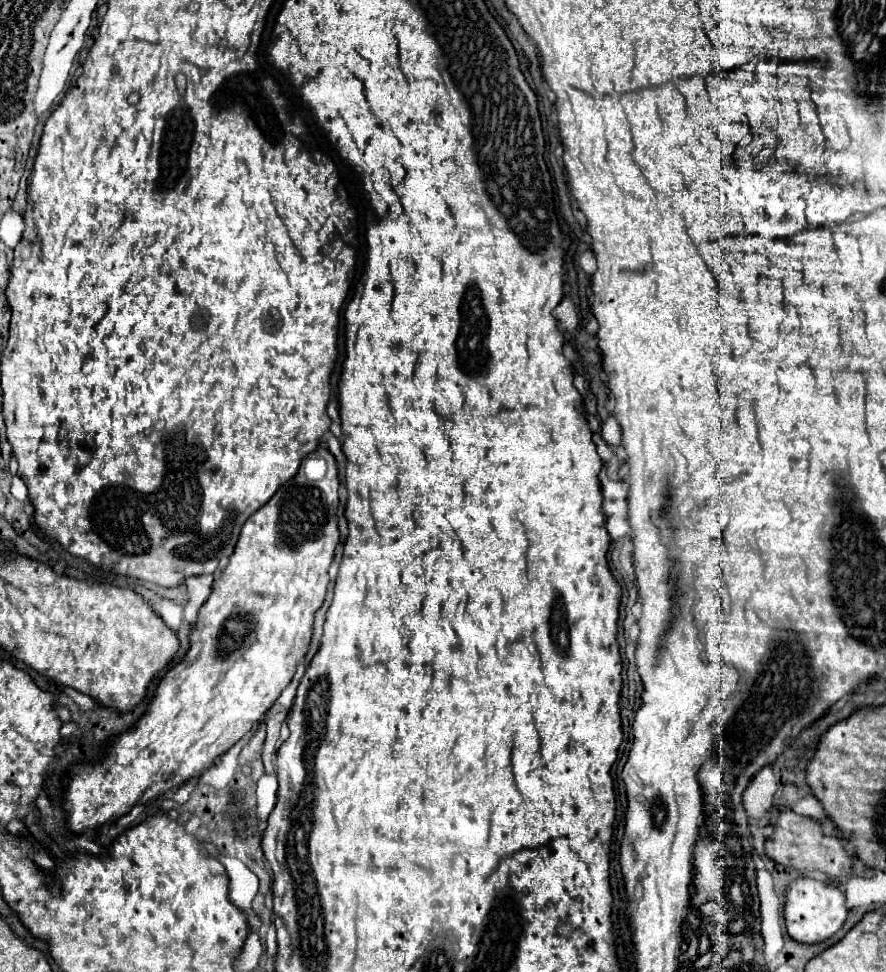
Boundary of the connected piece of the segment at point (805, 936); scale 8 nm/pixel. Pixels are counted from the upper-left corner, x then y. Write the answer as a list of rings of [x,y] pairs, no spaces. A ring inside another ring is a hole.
[[[801,876],[789,884],[787,902],[785,902],[785,922],[787,922],[787,934],[795,942],[801,944],[825,942],[843,926],[847,914],[849,910],[845,906],[845,894],[837,884],[829,886],[809,876]]]

